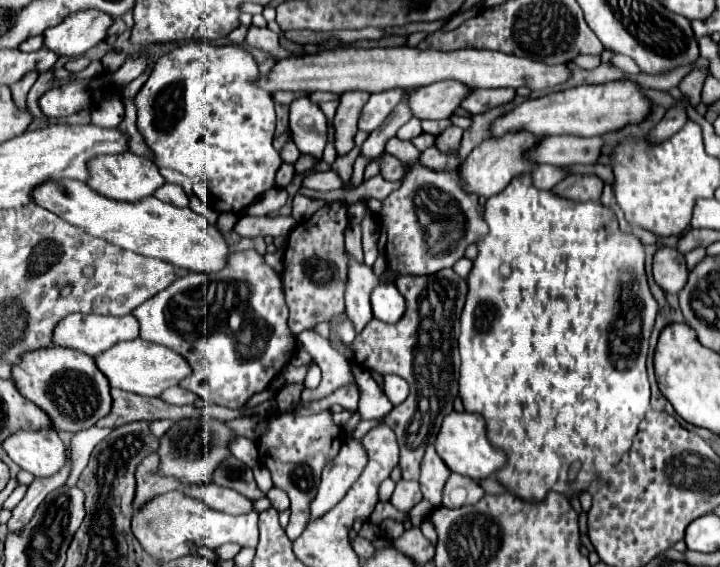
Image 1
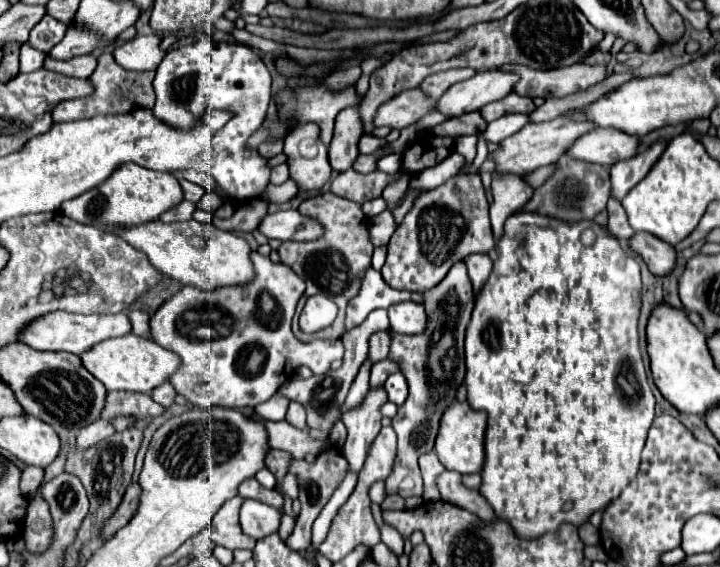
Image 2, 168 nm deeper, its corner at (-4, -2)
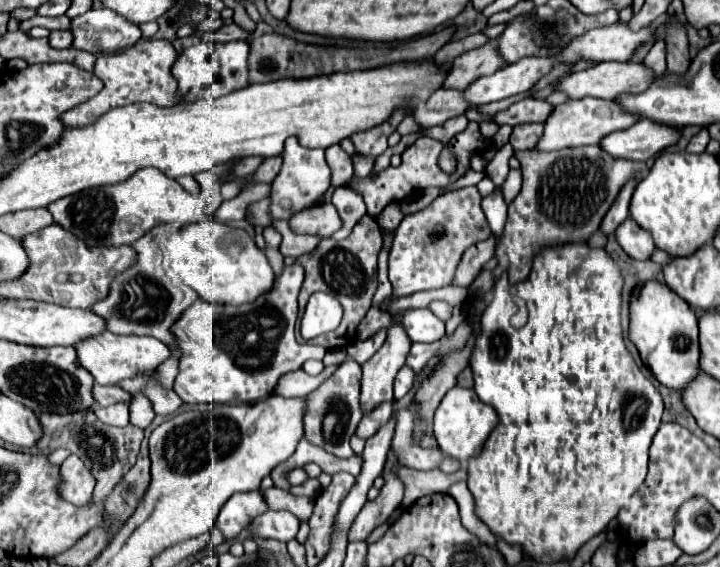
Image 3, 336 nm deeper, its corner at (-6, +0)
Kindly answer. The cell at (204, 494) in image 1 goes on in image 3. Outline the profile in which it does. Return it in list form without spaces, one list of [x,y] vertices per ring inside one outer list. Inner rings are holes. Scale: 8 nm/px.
[[[267,510],[265,514],[261,514],[261,518],[255,518],[247,528],[265,538],[277,538],[281,542],[289,542],[297,536],[299,524],[301,524],[299,518],[295,518],[293,514]]]

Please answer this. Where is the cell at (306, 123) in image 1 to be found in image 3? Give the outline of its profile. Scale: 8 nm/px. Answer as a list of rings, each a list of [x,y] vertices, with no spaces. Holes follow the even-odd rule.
[[[289,138],[285,142],[281,172],[271,184],[271,204],[269,204],[271,220],[289,220],[293,214],[297,214],[305,208],[313,208],[325,196],[329,186],[331,186],[331,182],[329,182],[329,166],[325,162],[325,152],[307,150],[307,148],[299,146],[299,142],[295,138]]]

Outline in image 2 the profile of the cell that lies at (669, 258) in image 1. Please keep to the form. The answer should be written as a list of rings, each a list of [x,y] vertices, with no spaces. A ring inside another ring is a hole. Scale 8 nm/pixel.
[[[639,232],[629,240],[629,244],[637,254],[643,256],[651,274],[663,278],[663,276],[669,276],[675,270],[675,264],[677,264],[675,248],[671,244],[659,240],[657,236]]]

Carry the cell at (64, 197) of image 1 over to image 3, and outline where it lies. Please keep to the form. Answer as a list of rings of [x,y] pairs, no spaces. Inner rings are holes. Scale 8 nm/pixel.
[[[221,222],[191,224],[181,230],[171,229],[171,223],[159,224],[147,234],[155,234],[155,242],[161,248],[161,268],[165,276],[181,290],[195,290],[199,298],[217,304],[241,306],[255,302],[273,290],[275,274],[263,250],[259,250],[253,238],[243,228],[231,228]]]

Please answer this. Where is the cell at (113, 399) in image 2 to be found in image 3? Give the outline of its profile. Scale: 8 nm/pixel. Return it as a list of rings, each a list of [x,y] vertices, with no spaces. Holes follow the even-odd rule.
[[[101,384],[93,386],[93,398],[99,406],[111,406],[115,402],[131,400],[131,396],[125,390],[119,390],[119,386],[101,386]]]

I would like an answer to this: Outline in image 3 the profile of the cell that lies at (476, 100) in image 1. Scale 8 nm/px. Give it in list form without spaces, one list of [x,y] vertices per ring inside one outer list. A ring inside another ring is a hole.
[[[525,98],[515,102],[513,106],[509,106],[503,112],[495,114],[495,122],[497,124],[509,124],[509,126],[517,126],[517,124],[529,124],[529,122],[545,122],[549,118],[549,114],[553,112],[555,106],[551,106],[545,100],[535,100],[535,98]]]

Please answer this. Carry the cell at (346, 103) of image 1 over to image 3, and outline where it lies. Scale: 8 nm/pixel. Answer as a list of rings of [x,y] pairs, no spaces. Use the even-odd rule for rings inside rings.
[[[331,146],[325,150],[327,156],[327,164],[331,168],[331,186],[339,188],[339,186],[347,186],[353,178],[353,160],[351,156],[347,156],[341,146]]]

